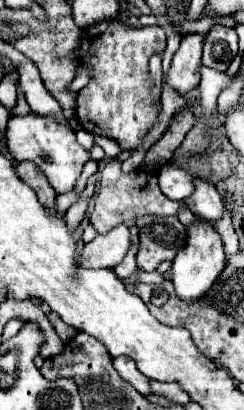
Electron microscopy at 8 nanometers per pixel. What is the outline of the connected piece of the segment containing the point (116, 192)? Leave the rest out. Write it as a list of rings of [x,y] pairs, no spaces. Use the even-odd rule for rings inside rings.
[[[112,158],[112,160],[102,162],[98,178],[100,178],[100,184],[98,184],[94,212],[90,214],[90,222],[96,226],[96,230],[100,234],[104,234],[106,230],[110,230],[122,222],[126,222],[126,226],[130,226],[130,230],[134,232],[134,228],[138,228],[136,218],[140,218],[140,216],[146,216],[146,214],[178,216],[180,210],[188,208],[186,202],[182,202],[182,200],[176,202],[176,200],[170,200],[162,194],[162,190],[158,188],[158,170],[146,170],[144,166],[140,166],[138,170],[124,174],[122,160]]]

